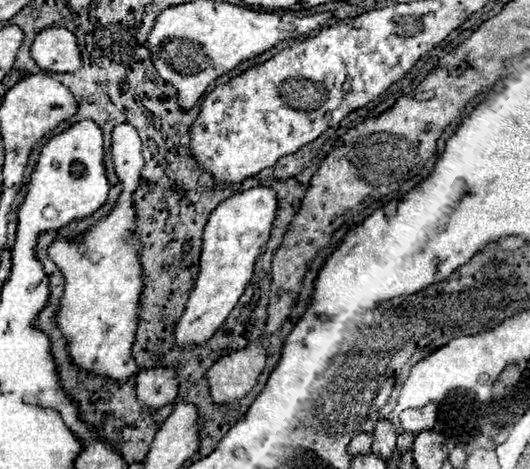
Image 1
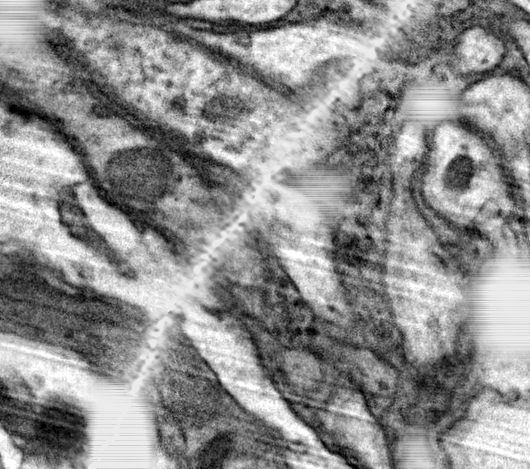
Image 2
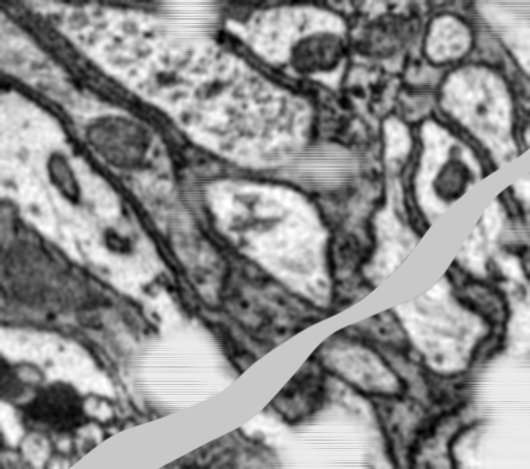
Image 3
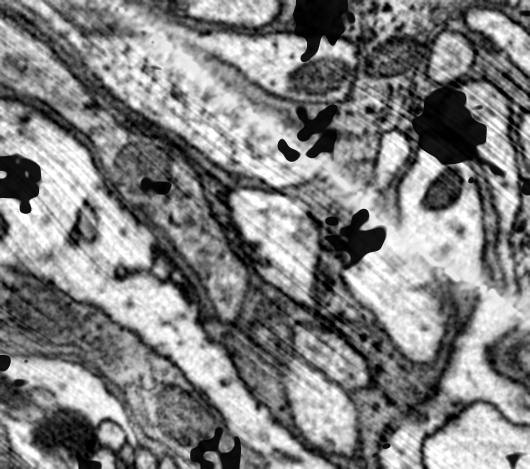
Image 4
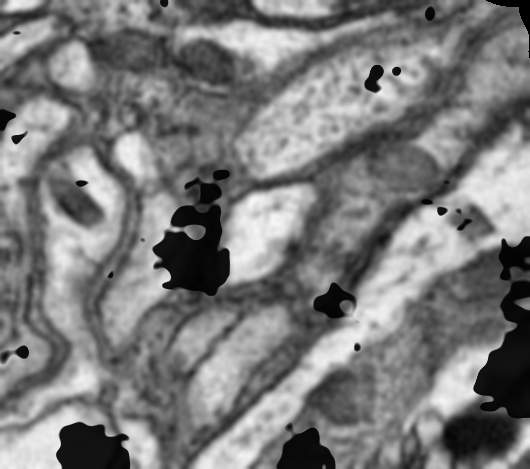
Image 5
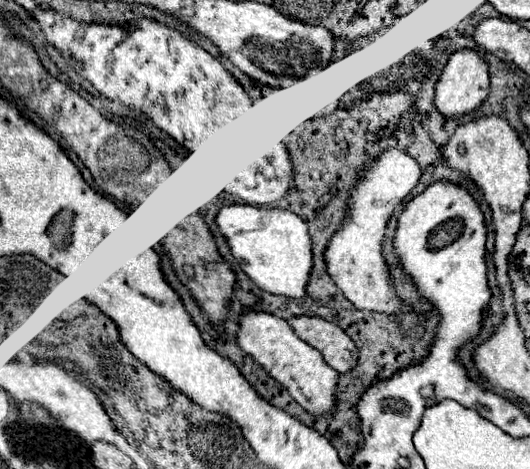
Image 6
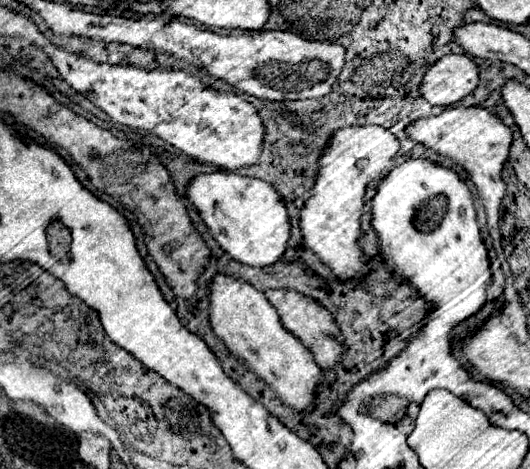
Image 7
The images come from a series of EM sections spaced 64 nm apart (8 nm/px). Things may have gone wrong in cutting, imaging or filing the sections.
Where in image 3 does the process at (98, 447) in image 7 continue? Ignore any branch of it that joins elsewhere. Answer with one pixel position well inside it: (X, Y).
(93, 408)

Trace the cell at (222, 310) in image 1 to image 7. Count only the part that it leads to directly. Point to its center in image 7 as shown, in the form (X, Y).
(246, 214)

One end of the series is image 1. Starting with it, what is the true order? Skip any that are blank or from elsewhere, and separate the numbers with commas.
1, 2, 3, 4, 5, 6, 7

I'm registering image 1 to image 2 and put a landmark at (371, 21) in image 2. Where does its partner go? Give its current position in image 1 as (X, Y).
(161, 2)

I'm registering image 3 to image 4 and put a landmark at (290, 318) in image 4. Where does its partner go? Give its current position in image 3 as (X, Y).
(284, 302)

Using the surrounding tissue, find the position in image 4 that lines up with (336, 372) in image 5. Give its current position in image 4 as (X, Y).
(197, 390)

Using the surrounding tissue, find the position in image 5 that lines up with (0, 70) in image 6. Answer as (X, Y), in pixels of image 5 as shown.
(513, 93)

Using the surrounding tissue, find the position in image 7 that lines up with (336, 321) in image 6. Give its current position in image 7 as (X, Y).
(326, 304)

